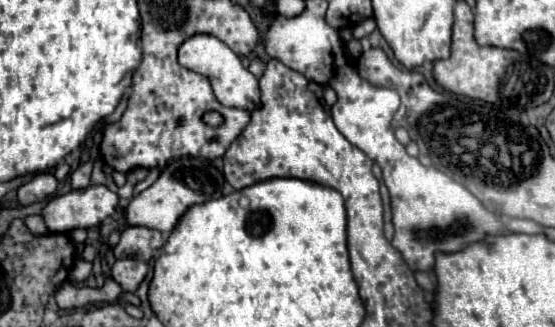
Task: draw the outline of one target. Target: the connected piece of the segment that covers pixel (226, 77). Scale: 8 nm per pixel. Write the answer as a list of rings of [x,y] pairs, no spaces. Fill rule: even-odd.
[[[195,34],[193,38],[185,40],[183,46],[179,48],[179,64],[199,72],[203,76],[207,76],[211,80],[215,98],[225,104],[225,106],[233,106],[233,108],[245,108],[247,112],[253,112],[255,108],[261,106],[261,90],[257,84],[257,78],[241,66],[239,56],[235,56],[221,40],[217,40],[215,36],[209,34]]]

